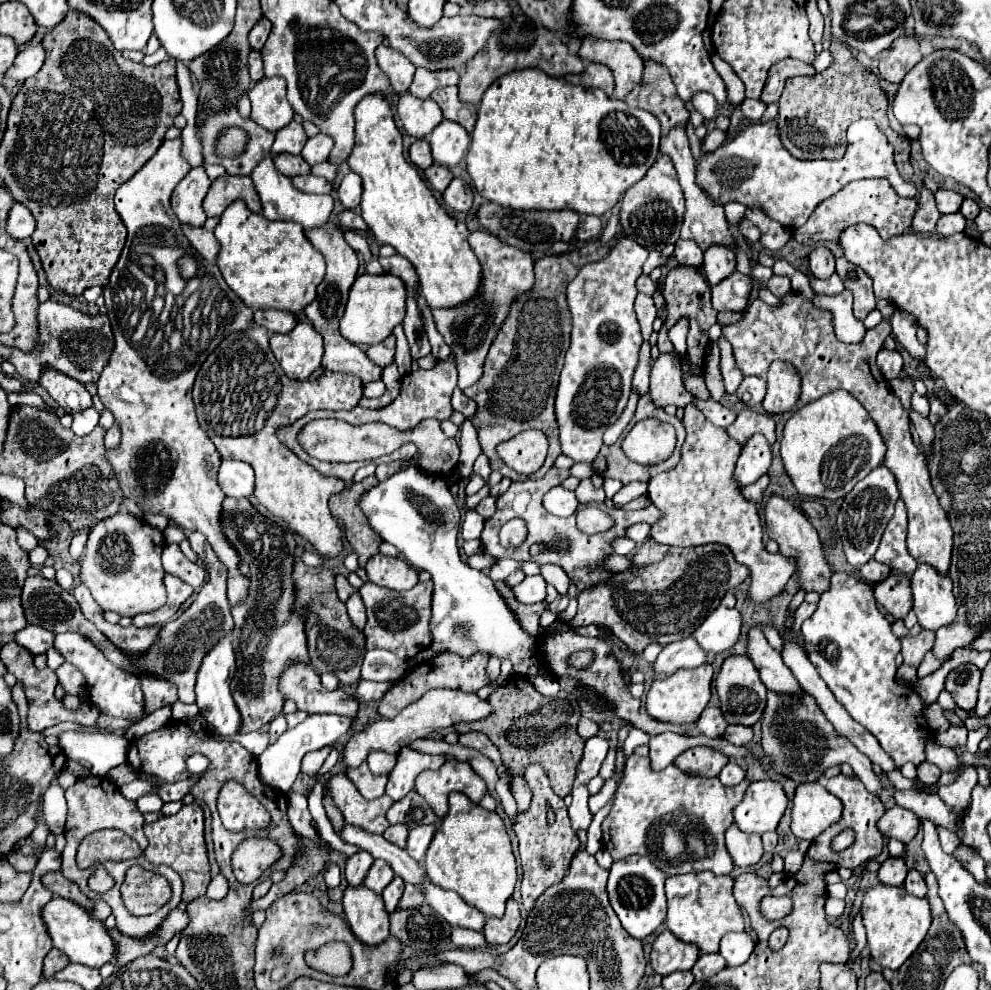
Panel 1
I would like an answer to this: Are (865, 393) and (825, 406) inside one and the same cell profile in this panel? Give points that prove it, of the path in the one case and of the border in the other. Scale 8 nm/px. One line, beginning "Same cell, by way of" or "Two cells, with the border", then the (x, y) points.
Two cells, with the border (807, 404), (838, 389), (846, 390), (849, 394), (852, 394), (861, 402), (869, 416), (877, 423), (878, 431), (884, 438), (886, 456), (883, 463)

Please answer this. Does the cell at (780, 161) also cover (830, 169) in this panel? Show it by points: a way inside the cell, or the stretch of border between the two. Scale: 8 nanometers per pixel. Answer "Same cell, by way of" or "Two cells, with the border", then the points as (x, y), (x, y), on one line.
Same cell, by way of (805, 169)

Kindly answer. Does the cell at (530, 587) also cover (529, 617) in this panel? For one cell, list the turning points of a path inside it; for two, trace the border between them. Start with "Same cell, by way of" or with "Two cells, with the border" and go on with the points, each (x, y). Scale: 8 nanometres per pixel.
Two cells, with the border (512, 589), (515, 598), (517, 598), (517, 600), (521, 602), (521, 604), (533, 605), (545, 601)

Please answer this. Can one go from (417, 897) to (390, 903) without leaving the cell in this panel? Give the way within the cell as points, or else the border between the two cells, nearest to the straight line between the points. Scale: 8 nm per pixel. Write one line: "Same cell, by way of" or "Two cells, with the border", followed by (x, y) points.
Two cells, with the border (398, 909), (398, 903), (399, 900), (401, 900), (401, 896), (403, 895), (406, 883)

